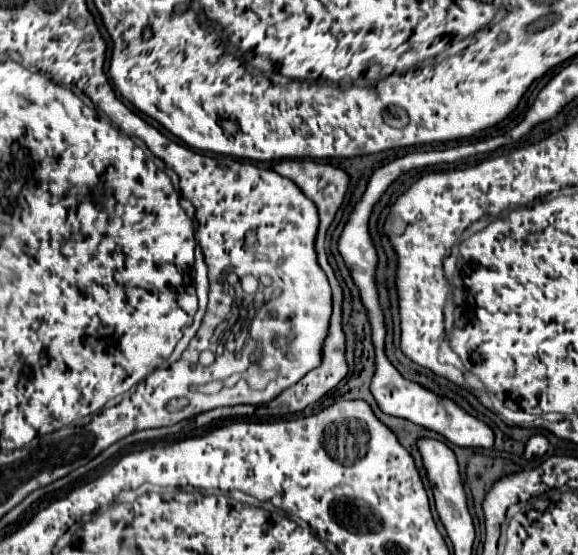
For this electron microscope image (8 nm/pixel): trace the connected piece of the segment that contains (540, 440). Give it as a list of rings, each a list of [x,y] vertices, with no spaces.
[[[534,434],[528,442],[526,442],[526,450],[524,450],[524,456],[526,460],[532,460],[534,456],[542,456],[546,454],[548,450],[548,440],[544,434]]]

